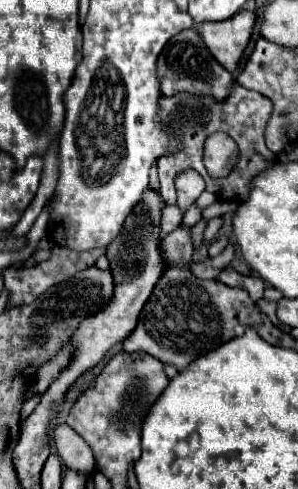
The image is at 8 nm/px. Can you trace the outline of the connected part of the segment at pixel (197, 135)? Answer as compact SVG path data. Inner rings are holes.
M232 83L230 95L224 101L218 101L216 97L202 97L202 95L188 95L186 91L180 91L172 97L162 97L158 101L158 113L162 115L162 123L174 131L174 135L182 135L182 151L174 151L174 155L164 155L158 161L158 175L160 175L160 193L166 205L176 203L176 191L174 191L174 175L182 169L196 169L204 181L206 191L214 193L218 199L228 201L244 201L248 195L248 183L254 175L258 175L262 169L266 169L274 161L274 153L264 145L264 127L268 123L268 117L272 113L272 101L260 95L258 91L250 91L242 87L240 83ZM216 131L226 131L240 149L238 161L232 169L232 173L224 179L212 179L202 163L202 147L204 139Z

